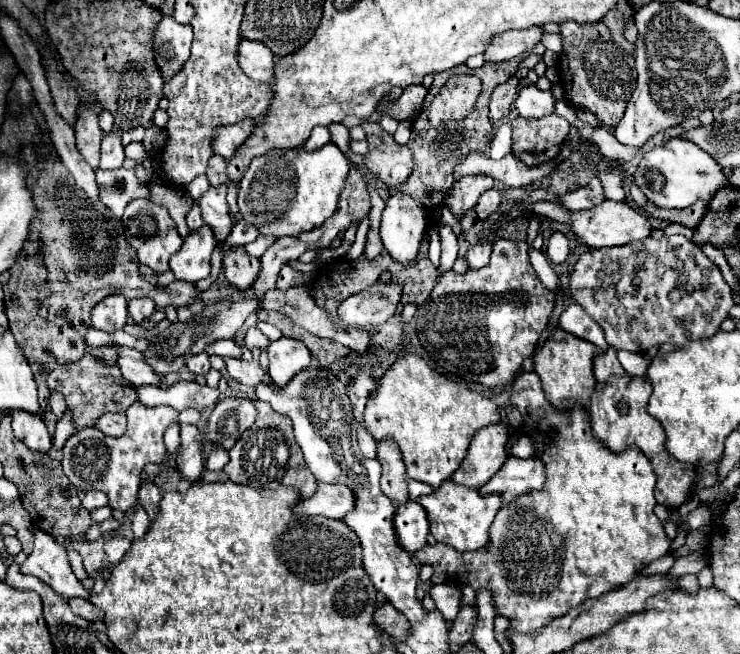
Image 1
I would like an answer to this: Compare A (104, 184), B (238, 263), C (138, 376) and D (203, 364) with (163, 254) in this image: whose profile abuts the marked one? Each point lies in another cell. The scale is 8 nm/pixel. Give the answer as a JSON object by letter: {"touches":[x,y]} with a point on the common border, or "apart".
{"A":{"touches":[131,202]},"B":"apart","C":"apart","D":"apart"}

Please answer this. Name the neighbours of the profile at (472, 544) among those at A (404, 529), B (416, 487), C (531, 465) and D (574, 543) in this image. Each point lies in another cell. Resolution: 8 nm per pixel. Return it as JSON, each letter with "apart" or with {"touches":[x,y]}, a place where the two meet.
{"A":{"touches":[425,515]},"B":{"touches":[425,494]},"C":{"touches":[490,493]},"D":{"touches":[478,548]}}

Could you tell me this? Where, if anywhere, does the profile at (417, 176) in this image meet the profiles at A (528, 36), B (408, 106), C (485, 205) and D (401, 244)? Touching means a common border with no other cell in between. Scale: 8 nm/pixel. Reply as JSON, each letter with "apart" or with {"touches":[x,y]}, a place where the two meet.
{"A":{"touches":[506,60]},"B":{"touches":[415,113]},"C":"apart","D":{"touches":[415,202]}}

